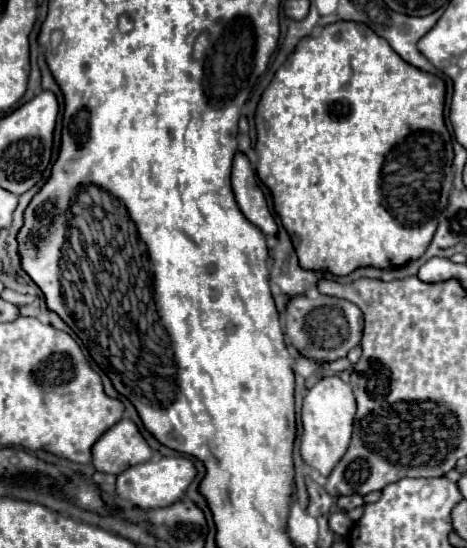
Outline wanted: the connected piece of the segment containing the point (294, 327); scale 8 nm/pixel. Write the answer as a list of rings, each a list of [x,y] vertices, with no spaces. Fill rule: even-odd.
[[[319,295],[315,299],[309,297],[293,297],[287,303],[287,337],[291,347],[307,359],[315,361],[333,361],[339,357],[345,357],[347,351],[361,341],[363,333],[363,315],[357,305],[337,299],[337,297],[327,297]]]

